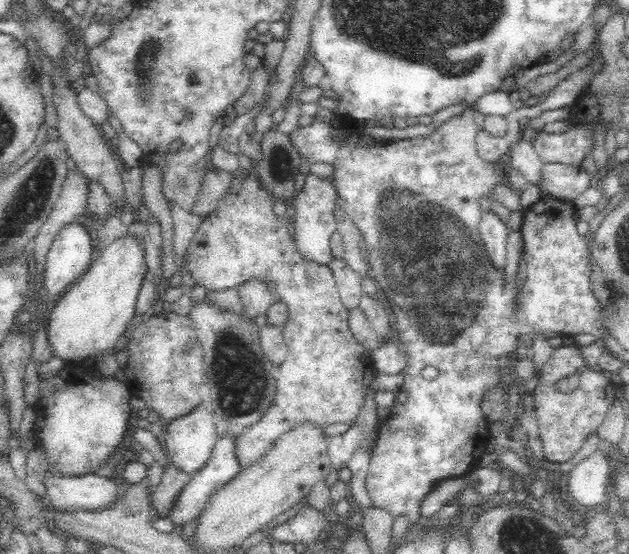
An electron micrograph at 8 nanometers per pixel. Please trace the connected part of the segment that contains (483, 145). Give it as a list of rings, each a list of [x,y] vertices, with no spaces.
[[[519,109],[510,113],[506,117],[508,130],[502,136],[496,137],[486,130],[478,130],[475,140],[478,155],[484,161],[496,164],[502,154],[509,153],[509,148],[521,139],[522,127],[519,126],[519,120],[522,118]]]

